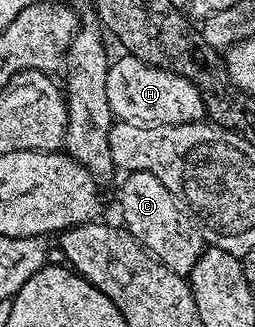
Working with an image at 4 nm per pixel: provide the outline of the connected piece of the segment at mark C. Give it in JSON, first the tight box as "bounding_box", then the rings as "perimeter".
{"bounding_box":[121,171,203,276],"perimeter":[[[128,171],[121,182],[121,218],[124,229],[128,230],[131,236],[140,246],[144,246],[154,258],[160,260],[171,272],[187,276],[195,268],[203,249],[203,239],[200,229],[195,228],[192,217],[183,209],[182,203],[167,188],[163,188],[163,183],[159,176],[151,176],[151,172]]]}

